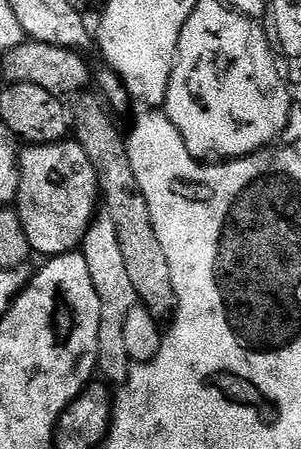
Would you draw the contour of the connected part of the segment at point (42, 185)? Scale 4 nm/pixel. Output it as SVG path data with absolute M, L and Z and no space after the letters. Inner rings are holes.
M73 140L53 142L36 146L27 145L19 153L20 188L16 199L16 209L20 216L20 224L24 224L24 236L28 236L28 244L35 255L57 256L73 254L81 247L86 230L94 222L100 210L100 195L98 193L98 173L92 168L92 160L88 160L88 152L80 148Z

